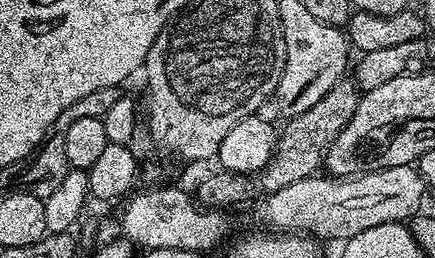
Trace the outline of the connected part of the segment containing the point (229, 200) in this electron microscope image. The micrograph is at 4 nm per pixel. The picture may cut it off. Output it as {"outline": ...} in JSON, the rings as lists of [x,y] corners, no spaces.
{"outline":[[[343,76],[339,82],[332,84],[332,88],[328,88],[328,92],[324,92],[324,96],[320,96],[320,101],[317,104],[312,104],[312,108],[308,108],[308,112],[300,112],[295,118],[289,119],[285,123],[287,126],[283,130],[281,127],[274,144],[274,154],[268,160],[268,164],[264,164],[264,168],[260,168],[254,174],[241,174],[240,172],[219,169],[218,174],[208,175],[199,184],[198,190],[196,189],[198,205],[211,208],[230,208],[226,206],[238,206],[241,202],[251,201],[250,203],[253,203],[272,192],[280,192],[280,188],[288,188],[288,184],[296,184],[296,180],[315,177],[323,169],[328,148],[332,148],[336,136],[340,136],[340,132],[344,132],[344,124],[348,124],[348,120],[352,120],[358,107],[359,97],[358,83],[354,81],[353,77]]]}

